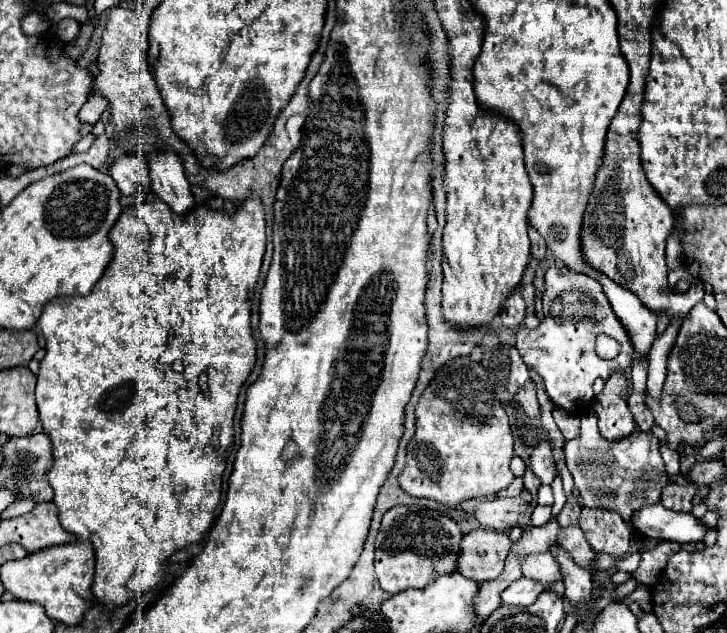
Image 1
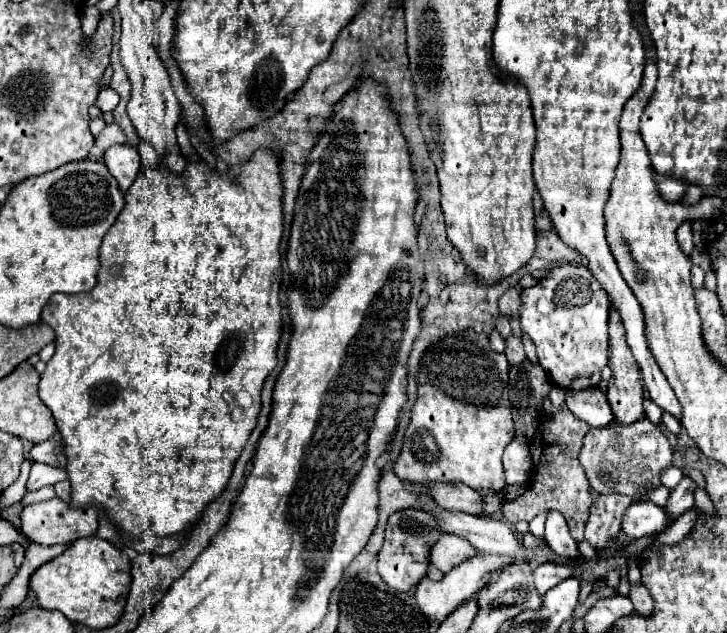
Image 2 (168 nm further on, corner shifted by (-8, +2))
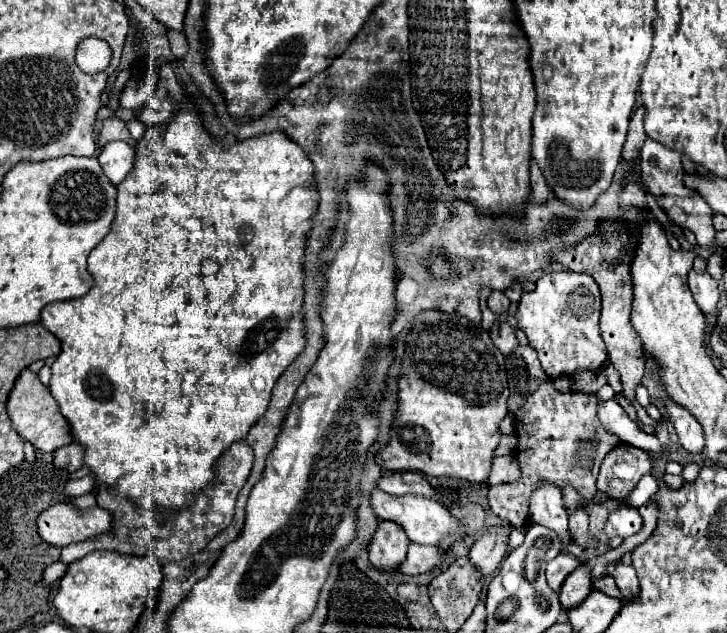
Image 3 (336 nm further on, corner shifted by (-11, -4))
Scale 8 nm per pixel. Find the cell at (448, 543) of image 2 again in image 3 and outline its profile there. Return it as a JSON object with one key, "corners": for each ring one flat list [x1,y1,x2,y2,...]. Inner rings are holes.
{"corners":[[409,544,407,558,403,560,403,566,399,566,399,574,405,574,405,576,425,574,425,572,437,568,445,560,445,554,447,552,439,550,437,546]]}

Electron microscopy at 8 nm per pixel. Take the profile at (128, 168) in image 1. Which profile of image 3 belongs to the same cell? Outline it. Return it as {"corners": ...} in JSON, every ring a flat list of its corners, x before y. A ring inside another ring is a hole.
{"corners":[[113,140,111,144,103,146,97,160,99,160,103,172,107,174,107,178,113,184,119,184,119,180,123,180,131,172,133,156,135,156,135,150,127,142]]}

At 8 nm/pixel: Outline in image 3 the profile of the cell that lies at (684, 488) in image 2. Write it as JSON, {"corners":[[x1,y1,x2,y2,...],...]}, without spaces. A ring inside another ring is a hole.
{"corners":[[559,554,559,556,555,556,555,558,547,564,547,568,545,568,547,584,551,586,551,590,557,592,557,590,561,588,563,580,567,578,567,574,569,574,571,570,575,570,579,564,583,564,583,560,571,556,571,554]]}

